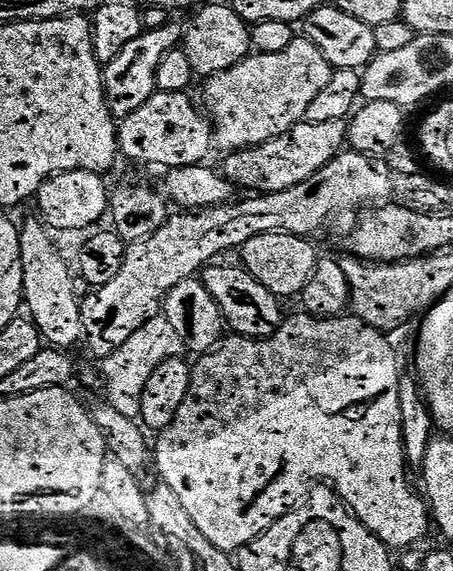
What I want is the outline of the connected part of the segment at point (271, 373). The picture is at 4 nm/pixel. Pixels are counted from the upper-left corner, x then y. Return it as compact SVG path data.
M297 311L293 317L285 316L281 320L278 331L274 331L274 335L269 337L254 338L242 337L239 335L229 336L227 339L221 340L220 344L210 353L203 354L199 358L200 362L195 362L192 365L192 382L188 388L186 399L182 403L182 407L178 409L178 415L172 421L172 425L164 429L157 439L154 441L154 454L155 454L155 468L159 473L159 480L163 484L170 487L170 491L174 491L174 495L178 495L178 503L182 503L182 507L186 507L186 515L190 515L190 519L194 523L194 527L198 527L198 531L202 531L202 535L206 535L206 539L210 539L210 543L214 543L214 547L218 547L224 553L229 555L235 554L244 545L248 545L256 537L262 536L275 521L281 521L286 514L291 513L293 509L297 508L305 500L306 489L304 493L304 484L307 481L316 481L312 483L331 483L336 492L340 494L341 501L352 510L352 514L366 526L370 532L379 539L384 545L388 546L389 550L397 551L396 549L408 549L411 545L416 545L428 533L428 525L430 529L430 509L426 504L425 498L412 490L412 485L408 482L410 470L404 459L404 444L402 443L402 403L400 402L400 378L402 370L400 370L400 361L396 358L396 353L392 350L392 345L387 341L385 334L381 330L370 327L362 320L361 317L355 315L341 315L338 317L311 317L309 313Z

